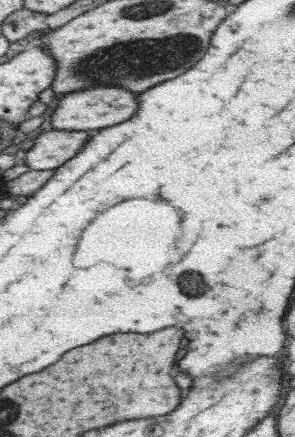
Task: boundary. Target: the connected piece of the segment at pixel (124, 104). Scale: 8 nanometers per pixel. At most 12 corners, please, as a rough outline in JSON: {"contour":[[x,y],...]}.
{"contour":[[98,85],[63,95],[54,130],[92,132],[132,117],[134,92]]}

